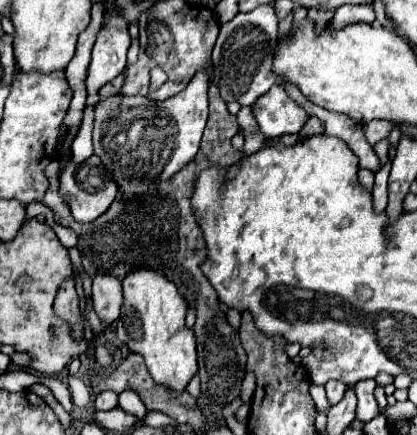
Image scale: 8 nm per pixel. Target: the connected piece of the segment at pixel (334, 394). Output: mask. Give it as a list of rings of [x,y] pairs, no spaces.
[[[329,381],[329,383],[325,383],[325,389],[327,389],[327,399],[329,399],[329,403],[331,403],[331,405],[337,405],[337,403],[343,399],[343,395],[345,395],[347,385],[341,383],[341,381]]]

